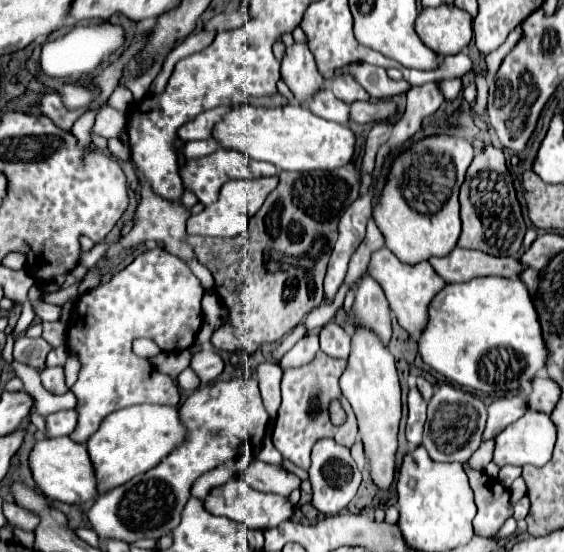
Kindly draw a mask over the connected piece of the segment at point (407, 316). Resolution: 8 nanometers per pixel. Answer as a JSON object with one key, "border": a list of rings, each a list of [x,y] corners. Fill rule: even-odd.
{"border":[[[380,248],[380,250],[372,252],[370,262],[368,262],[368,276],[372,276],[374,280],[380,282],[380,286],[390,302],[390,308],[398,318],[398,324],[416,338],[426,326],[430,300],[434,298],[434,294],[438,294],[438,290],[442,290],[442,286],[446,282],[434,272],[434,268],[428,262],[418,262],[418,266],[402,264],[388,248]]]}

